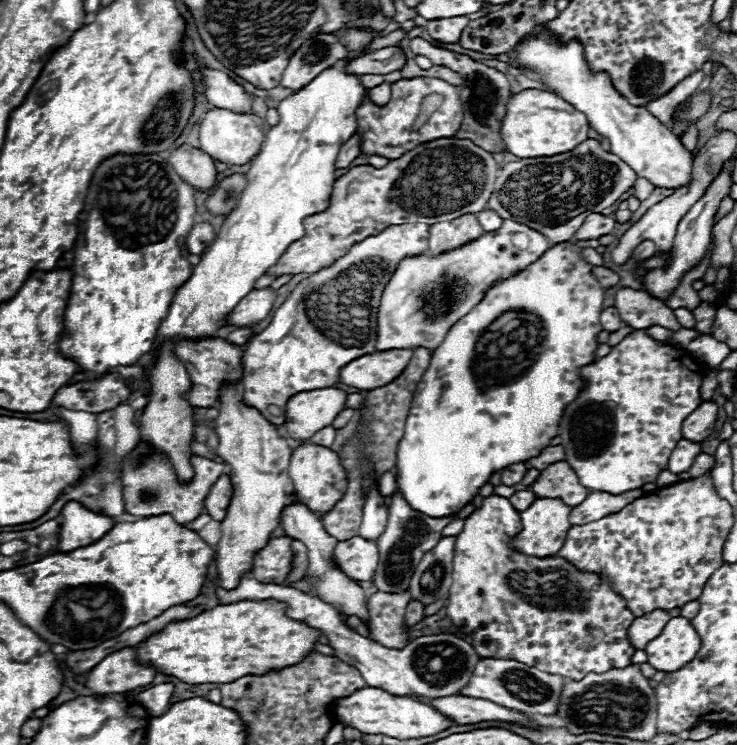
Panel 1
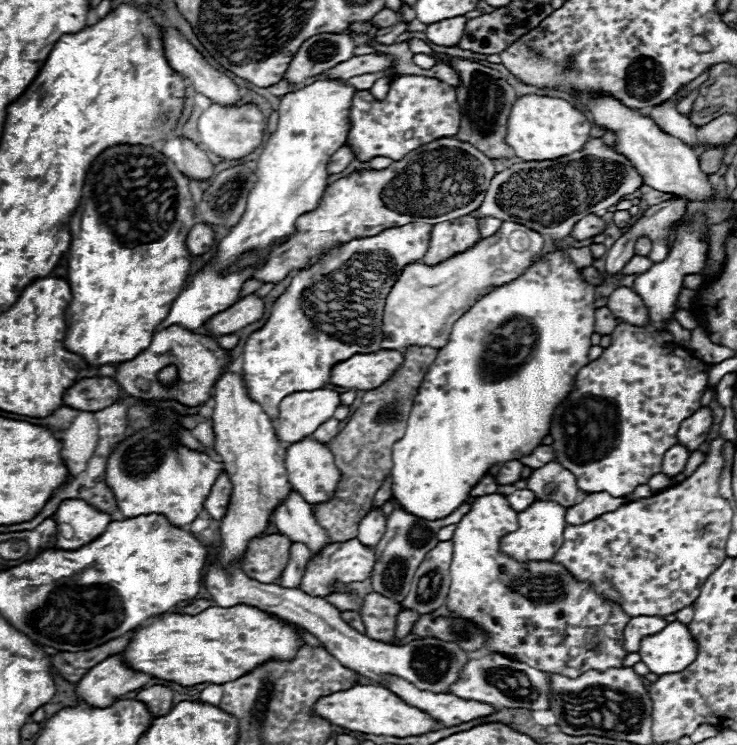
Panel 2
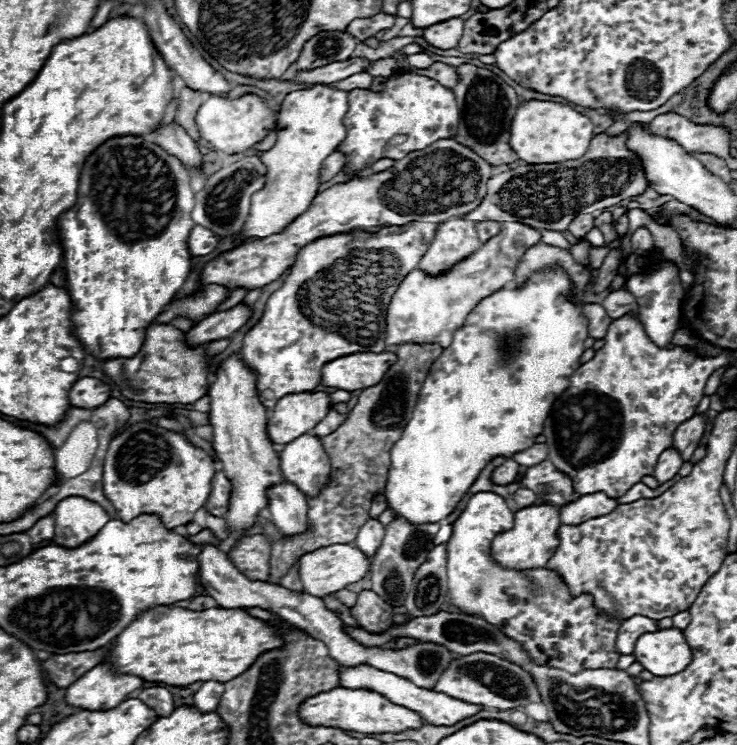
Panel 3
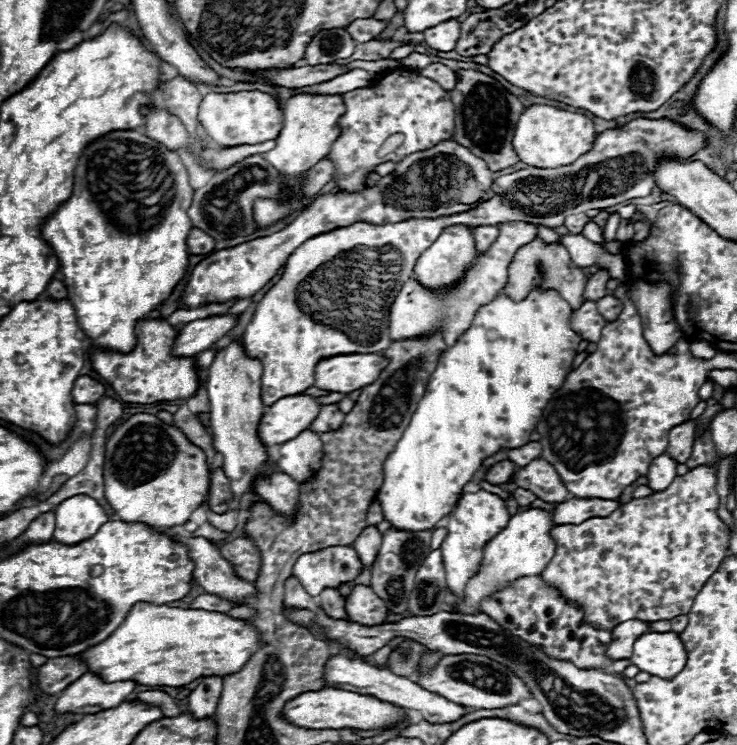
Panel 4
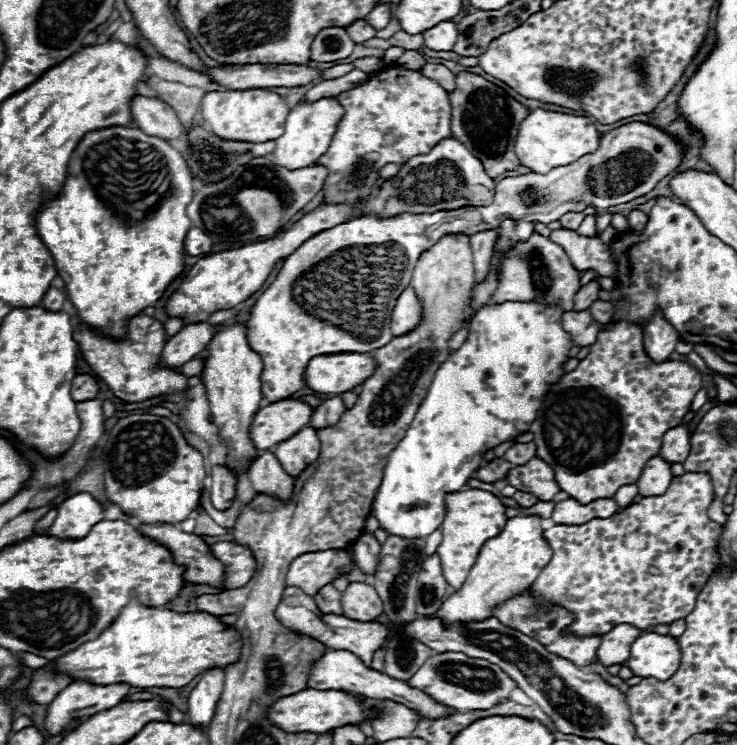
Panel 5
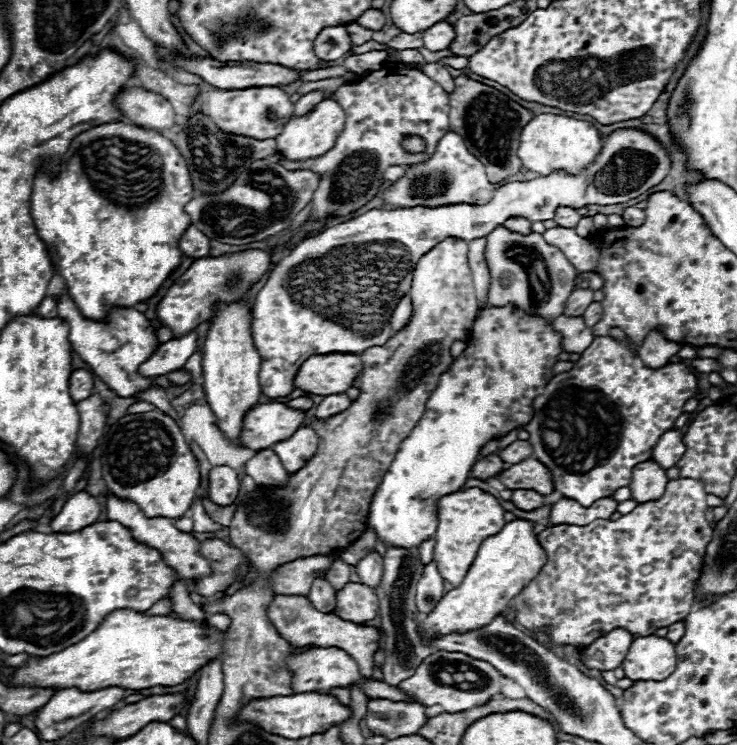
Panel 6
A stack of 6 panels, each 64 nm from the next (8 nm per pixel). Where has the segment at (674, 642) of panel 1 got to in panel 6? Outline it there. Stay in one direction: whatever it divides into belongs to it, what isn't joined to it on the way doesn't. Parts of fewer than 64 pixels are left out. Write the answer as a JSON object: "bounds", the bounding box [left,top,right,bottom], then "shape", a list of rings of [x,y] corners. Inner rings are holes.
{"bounds":[622,636,676,680],"shape":[[[660,636],[634,638],[622,662],[624,676],[638,680],[664,680],[676,668],[674,644]]]}

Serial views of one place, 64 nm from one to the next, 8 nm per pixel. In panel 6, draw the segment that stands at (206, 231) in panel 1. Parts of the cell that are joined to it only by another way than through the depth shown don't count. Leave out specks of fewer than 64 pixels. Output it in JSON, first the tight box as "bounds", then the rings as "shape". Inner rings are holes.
{"bounds":[180,226,210,260],"shape":[[[188,226],[180,238],[180,250],[182,250],[182,254],[190,256],[192,260],[206,258],[210,252],[208,238],[204,234],[200,234],[200,230],[196,230],[194,226]]]}

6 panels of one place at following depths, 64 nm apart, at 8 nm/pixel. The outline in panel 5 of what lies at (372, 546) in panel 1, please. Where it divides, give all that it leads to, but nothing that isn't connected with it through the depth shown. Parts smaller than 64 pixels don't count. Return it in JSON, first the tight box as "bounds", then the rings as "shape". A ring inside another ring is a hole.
{"bounds":[286,548,354,596],"shape":[[[344,548],[308,552],[296,558],[286,574],[286,586],[300,586],[304,594],[314,596],[320,586],[330,584],[340,572],[350,572],[354,562],[348,558]]]}

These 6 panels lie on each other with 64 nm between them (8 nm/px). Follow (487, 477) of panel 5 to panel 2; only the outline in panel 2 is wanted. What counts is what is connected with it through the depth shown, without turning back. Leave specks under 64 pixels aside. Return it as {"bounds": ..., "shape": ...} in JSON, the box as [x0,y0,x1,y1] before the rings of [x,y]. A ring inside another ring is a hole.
{"bounds":[496,460,522,484],"shape":[[[510,460],[508,464],[504,464],[498,474],[496,474],[496,482],[498,484],[514,484],[516,480],[520,480],[520,474],[522,474],[522,464],[518,460]]]}

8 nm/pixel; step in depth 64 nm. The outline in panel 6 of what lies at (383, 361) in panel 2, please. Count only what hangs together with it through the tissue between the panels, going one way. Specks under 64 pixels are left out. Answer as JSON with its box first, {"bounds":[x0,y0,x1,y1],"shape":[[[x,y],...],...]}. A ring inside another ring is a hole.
{"bounds":[294,354,362,396],"shape":[[[318,354],[310,356],[294,376],[294,388],[312,396],[346,392],[362,372],[358,354]]]}

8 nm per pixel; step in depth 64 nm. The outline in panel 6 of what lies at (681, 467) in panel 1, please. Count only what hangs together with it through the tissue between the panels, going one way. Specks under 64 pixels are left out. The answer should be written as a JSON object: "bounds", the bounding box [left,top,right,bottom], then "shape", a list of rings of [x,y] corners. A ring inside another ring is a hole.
{"bounds":[628,460,666,504],"shape":[[[646,460],[640,466],[634,466],[632,470],[632,482],[628,484],[630,498],[638,504],[658,500],[664,494],[666,484],[666,470],[662,470],[656,462]]]}

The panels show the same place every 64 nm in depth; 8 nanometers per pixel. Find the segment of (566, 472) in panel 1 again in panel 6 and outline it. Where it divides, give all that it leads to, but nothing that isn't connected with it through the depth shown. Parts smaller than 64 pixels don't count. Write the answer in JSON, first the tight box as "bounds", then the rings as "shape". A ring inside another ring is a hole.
{"bounds":[496,456,554,496],"shape":[[[532,456],[526,458],[526,460],[522,460],[522,462],[518,462],[518,464],[512,464],[506,470],[502,470],[500,474],[496,474],[496,478],[508,490],[526,488],[526,490],[536,490],[542,496],[554,492],[552,472],[542,462],[538,462]]]}

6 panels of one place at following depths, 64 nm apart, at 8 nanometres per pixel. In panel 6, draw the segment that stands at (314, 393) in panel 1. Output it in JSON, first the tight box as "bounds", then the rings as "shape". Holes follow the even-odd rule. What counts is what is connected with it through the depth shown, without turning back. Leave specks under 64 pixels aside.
{"bounds":[240,402,304,450],"shape":[[[272,402],[254,406],[244,414],[240,442],[250,450],[264,450],[280,442],[280,438],[290,438],[302,424],[304,412],[286,408],[284,404]]]}

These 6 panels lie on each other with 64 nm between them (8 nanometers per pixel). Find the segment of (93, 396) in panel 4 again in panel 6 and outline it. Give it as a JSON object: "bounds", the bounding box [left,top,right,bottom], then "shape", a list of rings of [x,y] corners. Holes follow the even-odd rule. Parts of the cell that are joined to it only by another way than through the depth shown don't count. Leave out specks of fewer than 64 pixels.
{"bounds":[70,370,94,402],"shape":[[[72,370],[70,374],[70,394],[76,402],[88,398],[92,394],[94,388],[94,380],[92,374],[88,370]]]}

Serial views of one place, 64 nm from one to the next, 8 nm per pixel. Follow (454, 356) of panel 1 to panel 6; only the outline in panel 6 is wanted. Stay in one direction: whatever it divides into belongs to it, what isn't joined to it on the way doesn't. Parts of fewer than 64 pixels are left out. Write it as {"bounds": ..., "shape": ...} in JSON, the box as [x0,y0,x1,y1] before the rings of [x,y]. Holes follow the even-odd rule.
{"bounds":[368,308,562,548],"shape":[[[484,308],[474,320],[468,346],[460,358],[454,360],[452,368],[442,374],[438,388],[430,394],[426,402],[424,416],[412,430],[412,434],[402,442],[396,452],[390,470],[384,474],[368,514],[368,526],[376,532],[378,540],[388,546],[412,548],[420,546],[424,540],[436,532],[436,508],[438,500],[462,488],[470,476],[470,468],[478,458],[480,448],[492,440],[502,438],[514,428],[522,428],[532,418],[532,402],[542,394],[544,386],[552,378],[552,366],[556,356],[562,352],[560,336],[546,326],[544,320],[536,316],[526,316],[522,312],[512,312],[506,308]]]}

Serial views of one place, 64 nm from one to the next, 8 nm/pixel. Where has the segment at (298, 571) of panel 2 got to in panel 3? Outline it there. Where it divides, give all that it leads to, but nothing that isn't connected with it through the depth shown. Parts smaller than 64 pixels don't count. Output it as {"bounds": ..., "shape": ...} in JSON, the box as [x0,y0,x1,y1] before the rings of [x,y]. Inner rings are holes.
{"bounds":[282,562,304,592],"shape":[[[298,562],[288,570],[288,574],[282,578],[282,586],[286,590],[296,590],[296,592],[304,592],[302,588],[302,582],[300,582],[300,576],[298,576]]]}

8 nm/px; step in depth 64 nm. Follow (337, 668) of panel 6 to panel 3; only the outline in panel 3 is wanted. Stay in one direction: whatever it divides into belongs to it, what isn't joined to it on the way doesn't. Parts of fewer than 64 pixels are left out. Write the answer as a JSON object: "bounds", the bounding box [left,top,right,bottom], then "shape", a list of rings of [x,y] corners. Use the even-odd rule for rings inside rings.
{"bounds":[338,666,482,726],"shape":[[[338,666],[338,678],[340,678],[342,688],[376,690],[378,694],[384,694],[384,698],[388,698],[390,702],[396,702],[398,706],[404,706],[410,710],[416,710],[428,724],[434,724],[434,726],[452,726],[452,724],[460,722],[462,718],[468,718],[468,716],[482,710],[482,706],[472,706],[468,702],[448,698],[446,694],[440,694],[434,690],[424,690],[424,688],[416,686],[414,682],[408,682],[408,678],[400,678],[392,672],[382,672],[382,670],[376,670],[372,666],[354,666],[354,668]]]}

